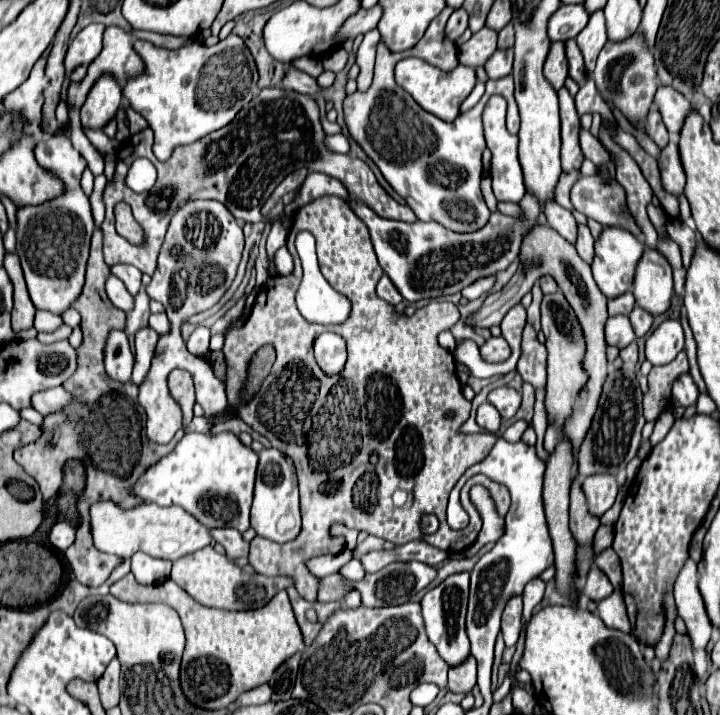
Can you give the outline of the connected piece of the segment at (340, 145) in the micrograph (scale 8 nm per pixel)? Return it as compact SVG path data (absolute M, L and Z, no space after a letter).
M343 134L327 135L325 144L333 152L345 154L350 150L350 138Z

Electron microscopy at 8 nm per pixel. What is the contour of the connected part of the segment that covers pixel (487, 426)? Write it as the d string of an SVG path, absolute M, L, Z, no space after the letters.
M484 402L484 404L478 408L476 422L478 422L478 426L484 428L486 432L496 432L498 426L500 426L500 422L502 422L502 418L498 416L498 412L496 412L488 402Z

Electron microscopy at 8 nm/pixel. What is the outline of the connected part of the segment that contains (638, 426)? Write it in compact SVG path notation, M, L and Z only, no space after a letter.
M610 370L606 380L606 388L602 392L600 408L594 416L594 424L590 428L590 436L586 436L582 444L582 452L578 452L578 476L580 480L592 474L614 474L620 476L626 470L626 464L634 458L640 446L640 432L644 426L642 416L642 390L638 386L638 378L634 370Z

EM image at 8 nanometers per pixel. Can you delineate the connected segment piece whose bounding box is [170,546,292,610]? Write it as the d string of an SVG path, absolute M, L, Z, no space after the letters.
M206 546L194 554L188 554L180 560L176 560L172 566L172 572L174 574L170 574L170 578L180 588L184 588L196 602L210 606L210 608L222 608L222 610L262 608L264 604L268 604L272 600L274 594L292 586L292 584L286 584L288 580L284 580L284 578L278 578L278 576L266 578L266 576L258 574L250 564L240 568L234 562L230 562L228 556L218 554L212 546Z

